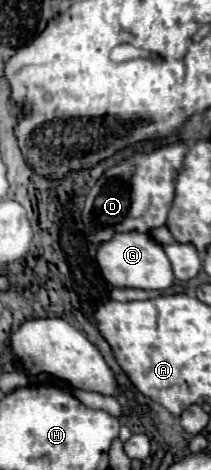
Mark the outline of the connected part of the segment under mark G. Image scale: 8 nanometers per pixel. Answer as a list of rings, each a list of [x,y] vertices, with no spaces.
[[[118,233],[110,241],[98,247],[96,261],[104,279],[114,287],[134,287],[134,289],[168,289],[174,285],[174,273],[164,247],[154,241],[150,233]]]

